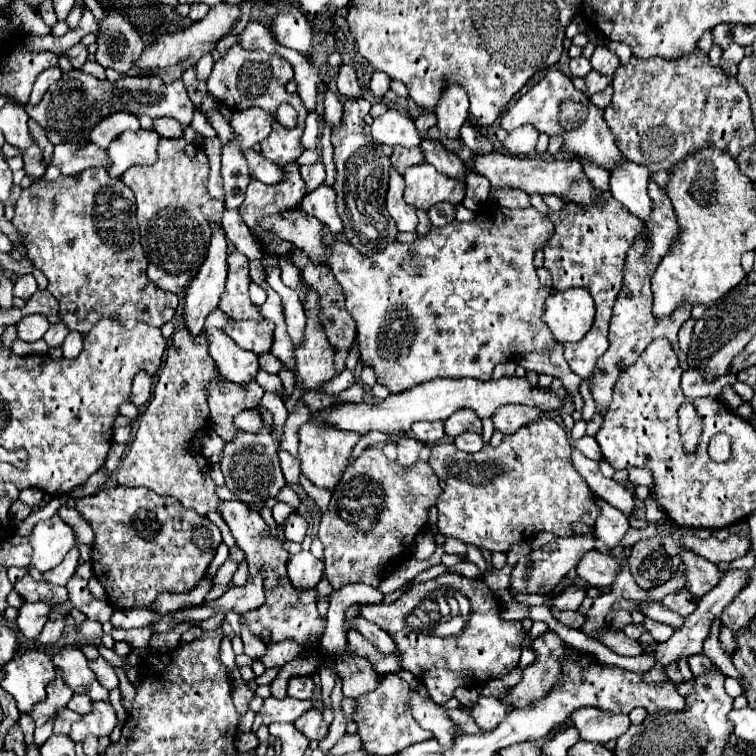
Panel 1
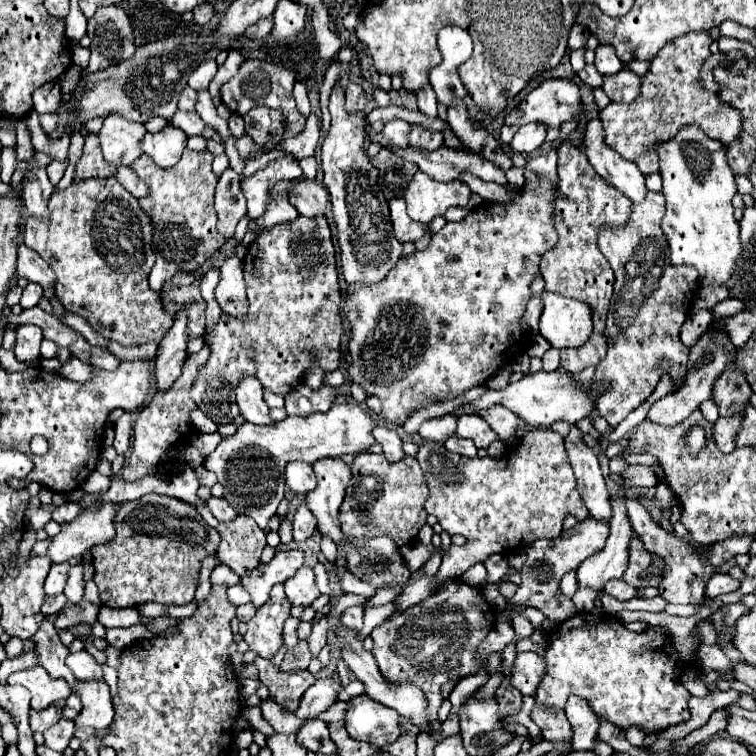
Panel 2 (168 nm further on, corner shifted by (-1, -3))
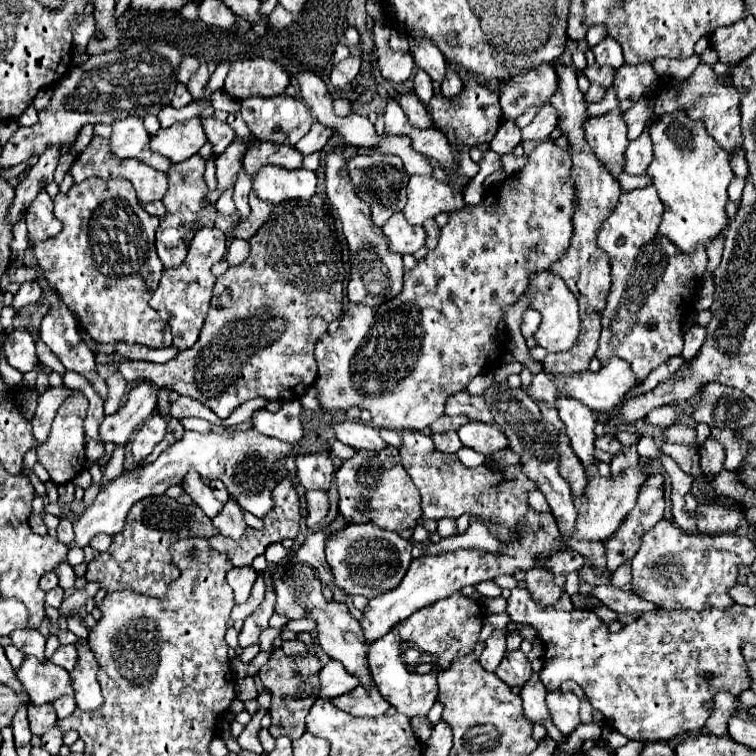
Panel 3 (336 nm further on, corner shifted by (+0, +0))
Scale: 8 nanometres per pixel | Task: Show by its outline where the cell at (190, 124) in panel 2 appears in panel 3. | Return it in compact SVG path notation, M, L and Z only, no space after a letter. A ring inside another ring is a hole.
M203 117L201 123L203 123L205 135L207 135L209 143L213 145L215 153L217 153L217 155L223 153L225 147L227 147L227 145L233 141L233 137L235 137L233 129L231 129L225 121L217 121L217 119L213 119L213 117Z

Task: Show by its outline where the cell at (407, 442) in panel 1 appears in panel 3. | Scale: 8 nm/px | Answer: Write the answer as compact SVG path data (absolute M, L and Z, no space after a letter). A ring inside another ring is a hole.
M343 421L343 423L335 425L335 435L341 443L351 445L355 449L379 453L381 449L387 447L387 443L381 439L379 431L371 425L363 425L361 421Z

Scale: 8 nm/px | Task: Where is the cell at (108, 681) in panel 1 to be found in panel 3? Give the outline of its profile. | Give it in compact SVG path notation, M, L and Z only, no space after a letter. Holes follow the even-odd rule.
M61 645L61 647L53 653L51 661L53 661L55 665L59 665L59 667L65 667L67 671L73 671L75 665L77 665L77 649L75 649L73 645Z

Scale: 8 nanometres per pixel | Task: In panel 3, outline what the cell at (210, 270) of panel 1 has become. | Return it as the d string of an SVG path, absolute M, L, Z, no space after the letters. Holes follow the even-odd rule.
M153 383L137 385L129 393L127 403L121 405L117 413L105 415L99 427L101 443L107 443L107 441L113 441L115 445L127 443L133 437L135 429L153 413L157 405L157 391L159 387L155 387Z

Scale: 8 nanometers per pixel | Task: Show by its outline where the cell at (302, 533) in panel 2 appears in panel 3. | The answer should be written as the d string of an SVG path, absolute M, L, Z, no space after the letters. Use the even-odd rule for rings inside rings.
M307 491L305 501L307 501L305 527L315 527L329 513L329 497L325 491Z

